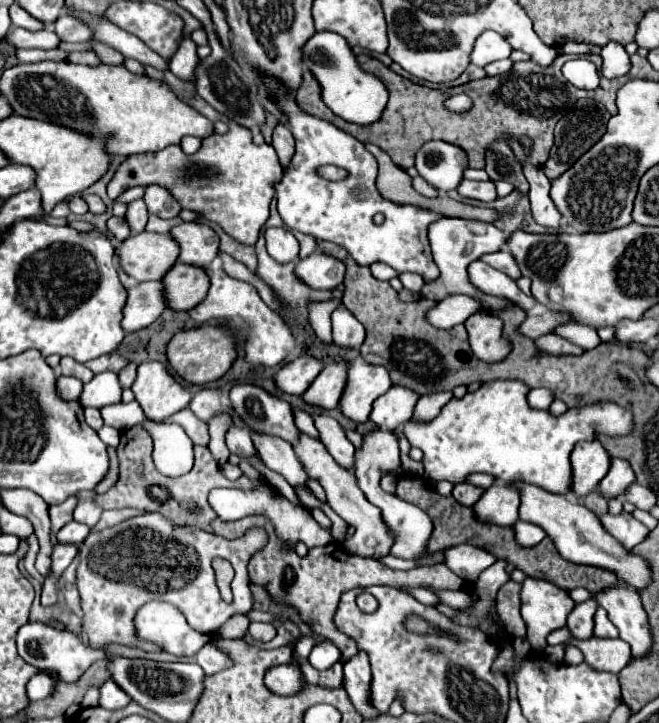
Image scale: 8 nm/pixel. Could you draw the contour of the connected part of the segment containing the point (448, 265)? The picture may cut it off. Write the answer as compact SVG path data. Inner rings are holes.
M440 218L438 222L430 224L428 228L428 240L432 246L432 256L434 262L440 268L440 278L434 282L428 282L422 286L422 290L418 292L422 300L444 300L444 296L454 296L454 294L466 294L466 296L474 296L476 300L480 300L482 310L486 312L500 312L502 308L510 308L516 306L514 302L506 300L506 298L498 298L498 296L490 296L480 292L476 286L472 286L470 278L468 278L468 264L478 260L484 254L492 254L492 252L500 252L502 248L506 248L506 240L508 234L504 234L502 230L498 230L494 224L486 224L486 222L478 222L478 220L464 220L464 218Z

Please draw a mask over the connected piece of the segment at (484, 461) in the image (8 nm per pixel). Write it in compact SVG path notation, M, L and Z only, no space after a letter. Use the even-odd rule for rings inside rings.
M494 380L482 384L476 392L466 394L462 400L450 400L442 412L428 424L404 424L404 436L408 438L410 446L416 446L424 452L424 478L438 482L448 480L452 484L464 482L464 478L472 472L492 474L496 480L502 482L528 482L534 486L544 488L546 492L554 494L570 494L572 492L572 464L570 452L576 442L580 440L594 440L596 432L604 434L626 434L632 430L632 414L620 406L600 406L592 404L586 408L572 408L562 416L552 416L548 410L532 410L526 402L528 386L518 380Z

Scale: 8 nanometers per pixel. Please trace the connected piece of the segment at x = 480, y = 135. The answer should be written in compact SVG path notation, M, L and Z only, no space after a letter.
M360 54L360 56L356 56L360 68L364 72L378 76L378 80L382 80L382 84L386 86L386 90L390 94L388 104L386 104L386 112L382 112L378 124L360 126L360 124L350 124L350 122L342 120L340 116L334 116L334 112L330 112L330 108L326 108L326 104L322 102L322 88L318 86L318 80L314 80L314 74L310 74L308 70L304 72L304 82L296 92L296 102L298 102L298 106L302 106L302 112L332 122L336 128L352 134L354 138L358 138L364 144L370 142L370 144L380 146L394 160L394 164L404 170L414 166L416 152L422 148L422 144L426 144L430 140L448 140L452 144L458 144L460 148L466 148L468 166L484 168L486 144L490 144L490 140L494 142L502 134L510 136L512 150L520 162L524 162L524 152L518 146L518 138L530 136L534 140L534 150L528 160L540 168L546 164L548 156L550 156L550 148L554 144L554 126L566 112L566 108L562 108L562 104L566 104L566 100L572 100L572 92L570 92L570 88L566 88L568 84L564 82L564 76L562 76L562 64L570 58L572 56L560 54L554 60L554 64L546 66L546 68L542 68L540 64L534 64L532 60L520 62L520 64L516 62L512 66L512 70L502 76L492 76L492 78L486 76L480 80L470 80L468 84L458 86L458 90L462 90L462 94L468 94L472 98L474 106L468 112L450 112L444 106L444 102L452 96L450 94L452 90L434 90L428 86L414 84L408 78L402 78L396 72L392 72L390 68L386 68L376 58Z

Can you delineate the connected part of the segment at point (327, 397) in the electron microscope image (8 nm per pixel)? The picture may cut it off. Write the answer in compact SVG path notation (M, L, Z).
M332 362L322 368L310 388L304 392L304 402L310 406L318 406L322 410L334 410L338 406L340 394L346 384L346 364Z

